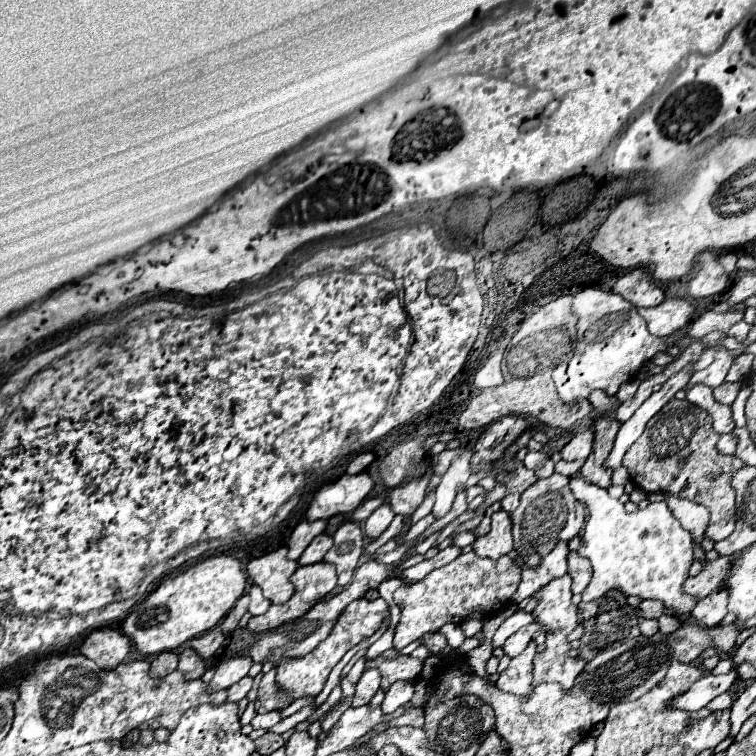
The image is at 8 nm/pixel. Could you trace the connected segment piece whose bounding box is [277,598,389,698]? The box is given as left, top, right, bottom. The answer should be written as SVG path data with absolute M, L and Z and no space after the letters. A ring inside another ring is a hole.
M361 598L359 602L351 602L351 606L347 606L347 610L339 616L337 624L333 626L331 634L327 640L323 640L313 652L309 652L307 656L303 658L287 658L287 660L281 660L279 666L277 666L277 682L283 690L291 692L293 698L301 698L301 696L307 696L307 694L319 694L325 686L325 680L331 672L331 668L353 648L357 646L361 640L369 638L371 634L375 634L385 618L389 618L389 606L383 598L375 598L375 600L365 600Z

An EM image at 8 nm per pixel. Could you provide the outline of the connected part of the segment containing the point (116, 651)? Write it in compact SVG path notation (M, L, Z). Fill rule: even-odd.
M99 628L85 638L81 654L91 658L101 670L111 670L125 660L129 648L131 640L125 634L113 628Z

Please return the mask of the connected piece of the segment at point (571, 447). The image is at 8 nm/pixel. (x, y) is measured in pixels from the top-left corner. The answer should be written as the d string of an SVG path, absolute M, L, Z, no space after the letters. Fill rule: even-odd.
M587 430L587 432L581 432L581 434L575 434L571 438L569 444L565 444L565 448L561 450L561 456L563 460L577 460L577 458L587 458L591 454L591 448L593 448L593 430Z

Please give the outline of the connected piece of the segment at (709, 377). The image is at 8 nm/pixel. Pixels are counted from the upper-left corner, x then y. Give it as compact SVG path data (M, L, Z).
M719 350L715 358L719 358L719 360L715 360L711 366L707 366L707 368L703 368L703 370L699 370L699 372L695 372L691 376L689 386L707 384L709 388L717 388L717 386L721 386L725 382L729 366L733 364L733 356L727 350Z

